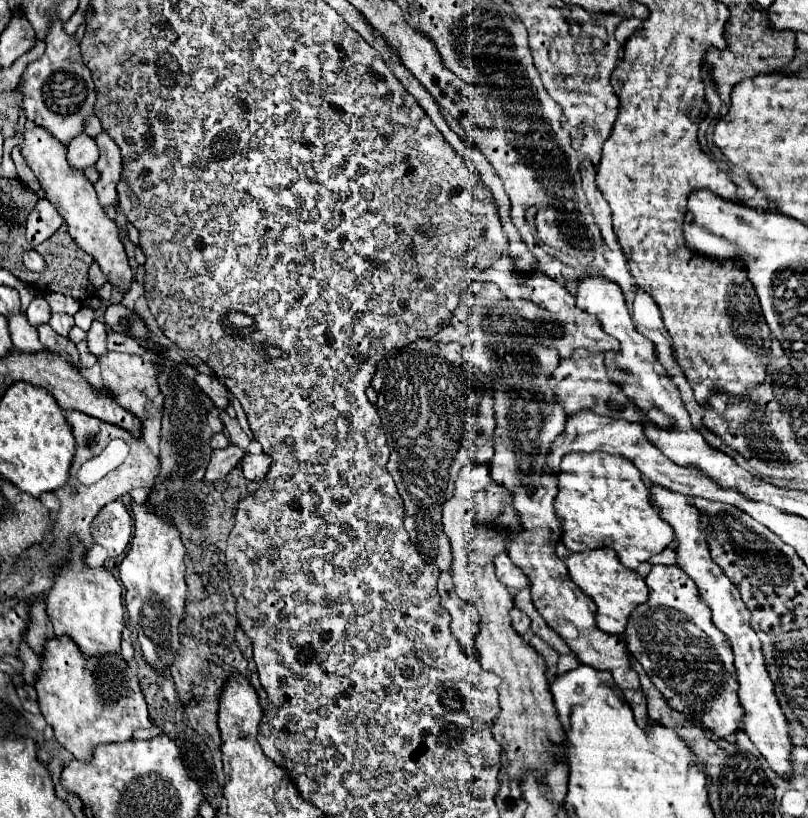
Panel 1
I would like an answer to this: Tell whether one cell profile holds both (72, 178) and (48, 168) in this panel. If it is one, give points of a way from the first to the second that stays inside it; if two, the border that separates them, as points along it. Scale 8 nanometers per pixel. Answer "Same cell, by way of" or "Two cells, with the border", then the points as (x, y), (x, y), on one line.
Same cell, by way of (58, 176)

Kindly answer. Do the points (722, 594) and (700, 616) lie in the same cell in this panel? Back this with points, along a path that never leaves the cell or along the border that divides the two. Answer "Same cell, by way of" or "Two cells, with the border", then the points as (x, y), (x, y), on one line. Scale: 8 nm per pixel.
Two cells, with the border (687, 574), (688, 578), (695, 582), (701, 601), (709, 606), (715, 627), (727, 637), (730, 643)

